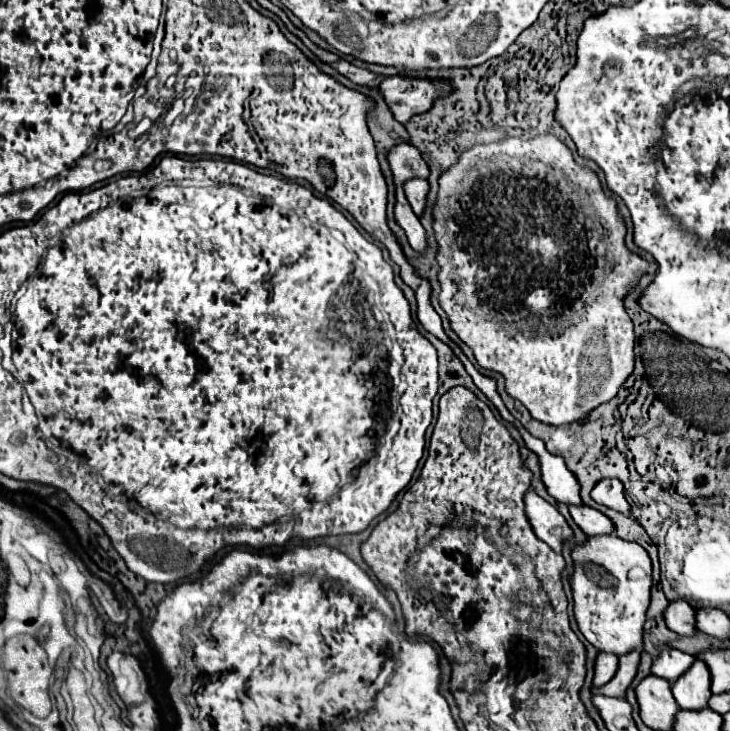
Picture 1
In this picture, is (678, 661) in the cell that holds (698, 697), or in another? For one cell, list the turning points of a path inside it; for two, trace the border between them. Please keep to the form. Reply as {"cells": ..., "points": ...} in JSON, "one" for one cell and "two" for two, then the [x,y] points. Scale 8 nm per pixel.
{"cells":"two","points":[[671,685],[675,684],[676,680],[681,679],[681,677],[686,672],[688,672],[688,670],[690,670],[692,664],[696,661],[696,657]]}

